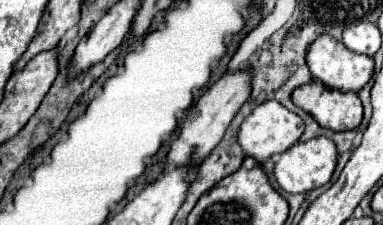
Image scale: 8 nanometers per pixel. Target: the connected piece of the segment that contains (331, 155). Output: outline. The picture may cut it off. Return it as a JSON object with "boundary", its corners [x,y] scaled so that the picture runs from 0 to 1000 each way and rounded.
{"boundary":[[[851,604],[815,613],[815,622],[799,622],[799,631],[773,631],[715,729],[721,809],[752,862],[778,862],[778,853],[804,853],[804,844],[836,836],[862,800],[862,782],[872,764],[872,738],[877,738],[877,702],[883,702],[877,649]]]}

